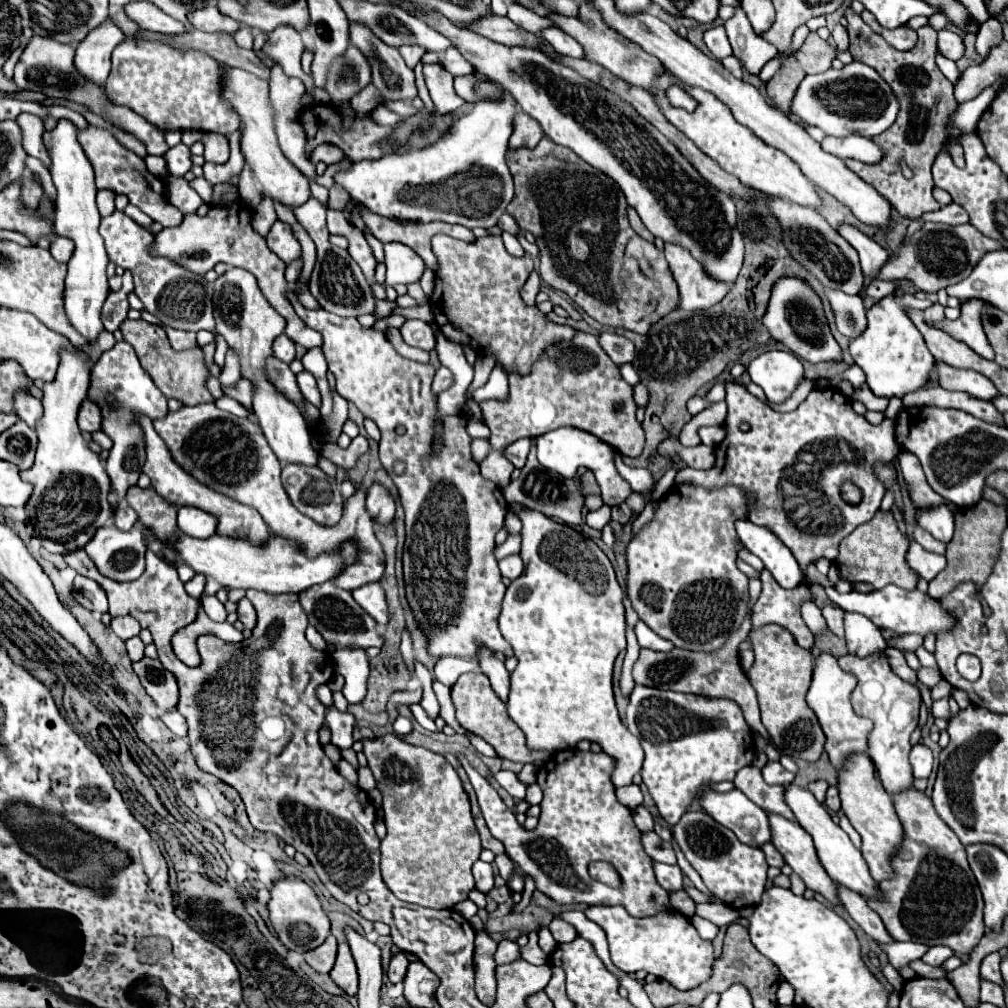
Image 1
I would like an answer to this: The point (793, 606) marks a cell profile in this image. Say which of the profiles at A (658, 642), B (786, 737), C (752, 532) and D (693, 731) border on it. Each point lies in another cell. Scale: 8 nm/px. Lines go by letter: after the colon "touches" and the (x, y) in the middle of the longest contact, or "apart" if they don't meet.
A: apart
B: touches (786, 630)
C: touches (779, 584)
D: apart

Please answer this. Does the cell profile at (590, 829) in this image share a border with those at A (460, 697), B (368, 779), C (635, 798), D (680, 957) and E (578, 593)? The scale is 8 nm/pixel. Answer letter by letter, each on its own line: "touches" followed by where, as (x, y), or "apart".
A: touches (545, 762)
B: apart
C: touches (621, 802)
D: touches (628, 911)
E: touches (612, 769)

